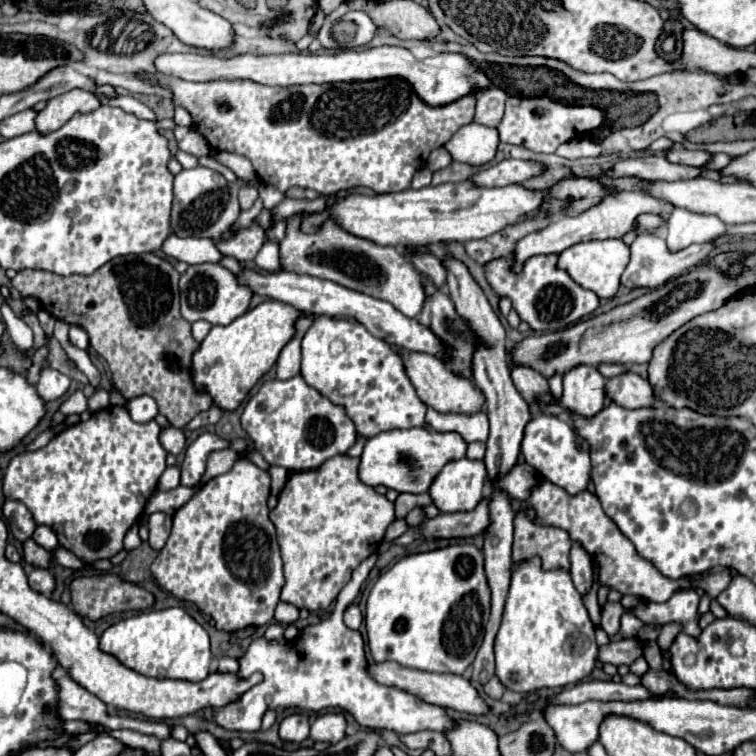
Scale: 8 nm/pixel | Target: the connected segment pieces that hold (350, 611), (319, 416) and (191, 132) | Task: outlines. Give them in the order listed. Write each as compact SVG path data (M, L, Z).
M350 604L350 606L346 608L346 612L344 612L344 624L346 624L348 628L352 628L352 630L358 630L360 622L362 622L362 614L360 614L358 604Z
M300 374L288 380L274 378L264 382L244 406L240 424L262 458L286 470L314 470L326 460L344 454L358 440L354 422L346 416L344 408L308 386Z
M177 125L173 132L180 150L194 154L197 158L208 155L210 145L192 126L184 127Z

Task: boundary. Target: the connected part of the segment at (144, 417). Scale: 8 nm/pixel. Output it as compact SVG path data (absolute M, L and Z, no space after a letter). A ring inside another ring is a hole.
M138 396L138 398L128 400L126 410L130 412L134 422L142 422L142 424L154 420L158 414L158 406L156 406L156 400L152 396Z

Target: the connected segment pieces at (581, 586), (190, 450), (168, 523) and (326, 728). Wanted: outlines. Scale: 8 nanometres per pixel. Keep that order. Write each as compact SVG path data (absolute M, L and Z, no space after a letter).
M574 544L570 550L570 574L572 574L574 586L580 594L586 594L592 588L592 582L594 582L592 562L578 544Z
M202 432L188 448L186 448L186 456L184 462L180 466L182 470L182 484L184 486L196 486L204 474L206 468L206 460L210 456L210 452L214 450L224 450L228 446L226 440L218 438L212 432Z
M154 512L148 516L148 532L150 532L148 542L154 550L162 550L162 546L170 536L170 528L172 528L172 516L164 512Z
M320 714L310 726L310 738L314 742L340 742L346 734L346 720L342 714Z

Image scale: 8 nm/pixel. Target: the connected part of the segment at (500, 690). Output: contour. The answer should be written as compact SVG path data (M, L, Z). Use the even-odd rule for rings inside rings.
M492 676L490 678L490 682L484 686L484 692L490 696L490 698L494 698L494 700L500 700L502 698L502 694L504 694L504 686L502 686L502 682L498 680L498 676Z

